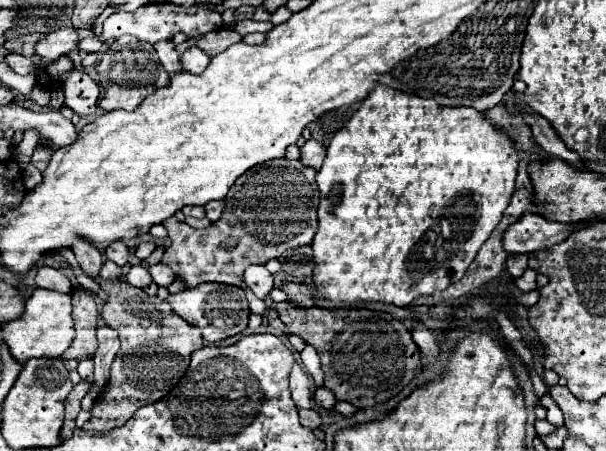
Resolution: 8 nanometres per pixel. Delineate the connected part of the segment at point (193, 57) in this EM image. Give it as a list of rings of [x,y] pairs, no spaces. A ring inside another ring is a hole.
[[[191,46],[191,48],[187,48],[187,50],[181,54],[183,70],[187,70],[187,72],[195,72],[195,74],[203,72],[203,70],[207,68],[209,60],[211,60],[209,54],[203,52],[203,50],[197,48],[197,46]]]

